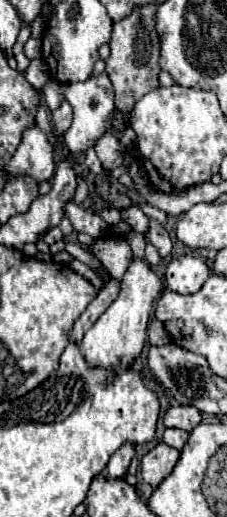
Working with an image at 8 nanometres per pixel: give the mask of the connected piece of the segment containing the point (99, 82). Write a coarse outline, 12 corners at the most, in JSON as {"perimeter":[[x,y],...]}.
{"perimeter":[[107,74],[65,86],[73,124],[65,132],[81,154],[107,130],[113,86]]}

